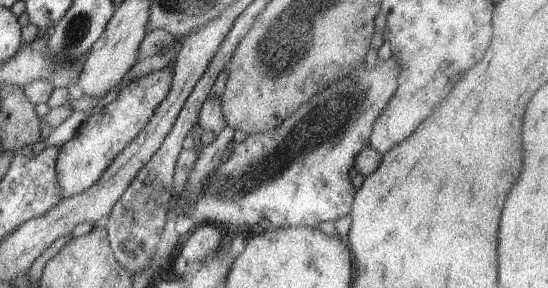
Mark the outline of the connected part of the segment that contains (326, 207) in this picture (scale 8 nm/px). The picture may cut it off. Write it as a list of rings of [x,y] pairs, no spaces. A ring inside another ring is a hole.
[[[391,56],[387,61],[378,60],[376,64],[370,62],[372,68],[368,68],[368,64],[360,64],[360,68],[352,68],[352,72],[340,76],[338,80],[334,80],[324,92],[320,92],[318,96],[310,98],[302,108],[298,108],[290,118],[286,118],[280,126],[274,128],[271,132],[259,133],[256,135],[248,135],[248,138],[241,144],[235,145],[231,158],[228,158],[226,162],[221,162],[214,169],[214,173],[208,176],[205,181],[205,188],[202,187],[197,193],[193,194],[193,199],[187,200],[187,209],[185,210],[185,216],[193,219],[197,225],[205,222],[211,225],[217,226],[222,222],[222,206],[224,206],[224,212],[226,212],[226,218],[224,222],[234,222],[236,226],[254,232],[258,230],[258,224],[263,218],[267,218],[272,223],[273,229],[291,228],[291,227],[311,227],[319,229],[320,224],[326,222],[335,223],[342,216],[350,215],[353,199],[356,190],[353,188],[353,183],[350,180],[350,168],[355,167],[355,159],[357,155],[369,147],[369,137],[372,131],[374,122],[378,119],[378,116],[386,109],[386,106],[390,103],[392,96],[398,91],[399,88],[399,74],[395,68],[394,58]]]

